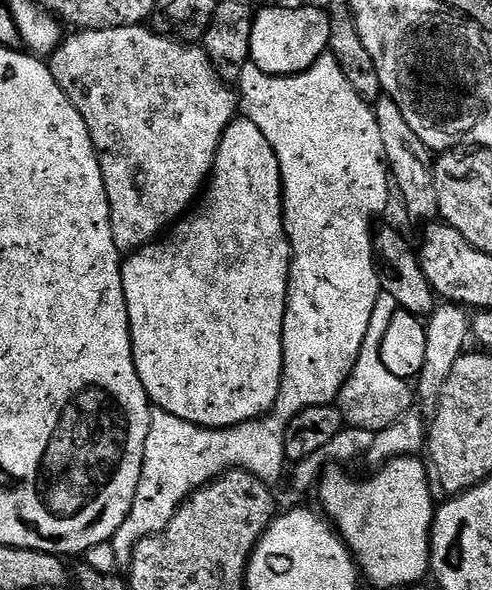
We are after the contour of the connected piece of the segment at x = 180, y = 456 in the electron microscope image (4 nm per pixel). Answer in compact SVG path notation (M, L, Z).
M329 52L320 56L319 59L317 59L316 62L314 62L314 64L308 69L302 69L300 72L292 73L288 77L271 77L269 73L263 73L263 71L261 71L257 65L253 65L251 63L245 65L243 69L239 70L238 77L240 77L238 101L242 106L242 113L244 111L243 116L247 118L247 120L252 121L254 123L254 127L258 127L258 131L262 131L262 135L266 135L266 140L270 142L270 147L274 147L274 155L278 159L278 167L280 168L280 182L284 188L284 230L288 232L288 241L292 245L292 270L288 276L288 306L286 307L286 315L284 316L284 378L280 381L280 394L278 395L275 405L273 405L272 409L268 413L264 414L263 417L254 421L247 421L241 425L231 425L231 427L228 429L204 429L201 427L201 425L195 425L189 421L178 419L174 415L170 415L164 409L156 409L152 414L150 431L146 435L146 451L144 452L144 462L142 463L142 475L138 479L138 491L134 495L134 503L132 504L130 515L124 520L122 527L116 532L116 536L112 538L111 542L99 544L98 547L89 549L85 554L85 562L88 565L94 567L94 569L100 574L110 574L115 572L117 570L116 561L121 565L121 567L127 566L132 560L132 548L136 546L141 539L147 537L150 533L158 533L161 529L164 529L166 527L166 523L170 523L170 519L174 519L174 515L180 510L181 505L183 505L193 493L197 493L199 489L204 488L205 485L209 485L210 482L215 481L217 477L220 477L224 473L228 472L229 469L244 469L250 475L254 475L258 479L262 479L264 482L266 482L266 484L269 485L269 487L276 487L276 484L278 484L280 481L280 476L282 476L284 473L284 465L286 466L286 458L284 456L284 436L286 435L286 427L294 419L294 415L298 415L306 407L314 407L315 405L331 405L337 400L337 398L339 398L342 387L348 382L349 375L352 374L352 368L358 359L361 347L364 346L365 341L369 340L370 333L368 333L368 328L370 328L372 325L372 312L374 312L376 309L376 300L381 300L382 297L382 290L380 288L380 274L377 270L376 258L374 256L374 224L372 225L372 216L374 216L375 213L382 212L383 209L388 205L388 189L390 193L390 174L388 172L388 162L384 160L384 144L382 143L381 132L379 131L378 123L376 122L376 114L374 112L373 106L356 93L354 87L352 87L347 81L346 75L343 74L342 67L339 66L335 58L333 58Z

